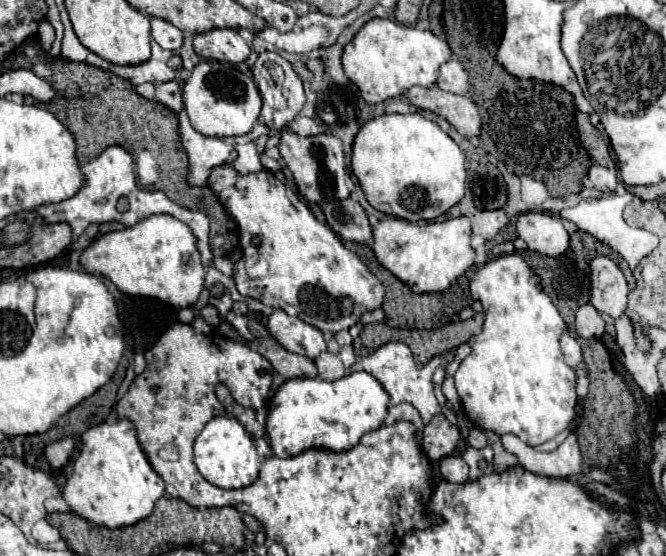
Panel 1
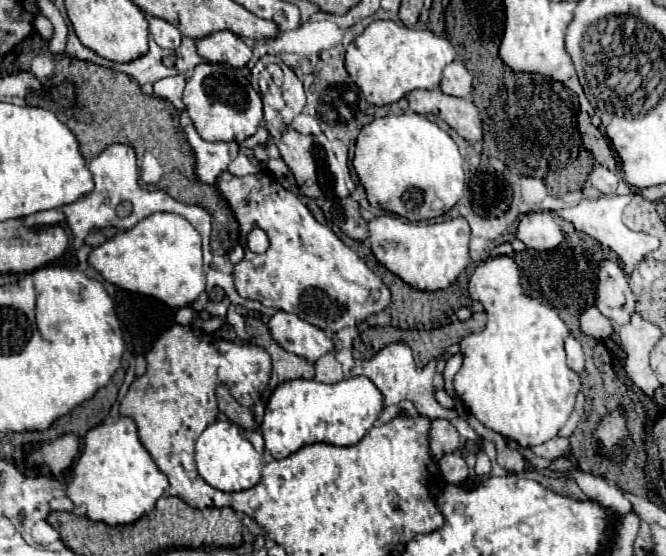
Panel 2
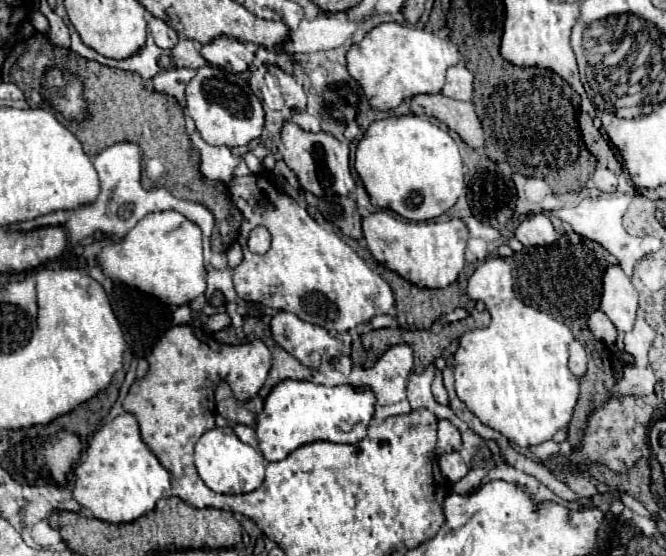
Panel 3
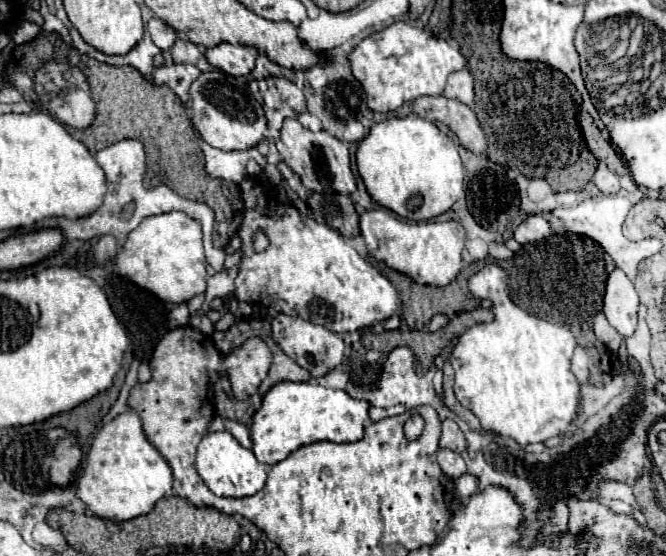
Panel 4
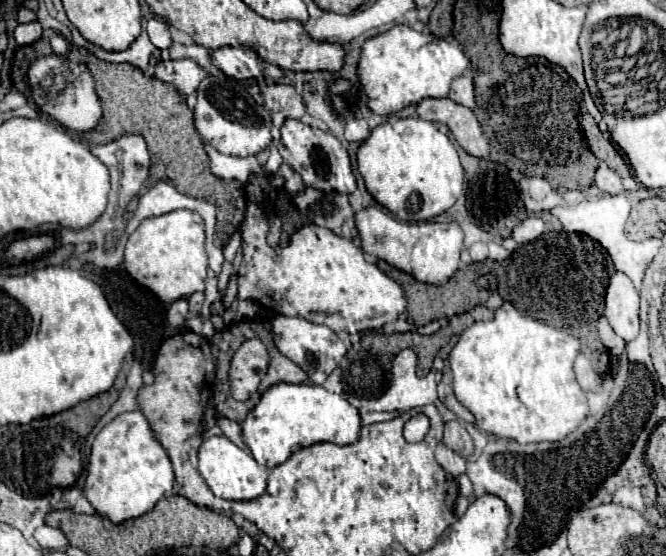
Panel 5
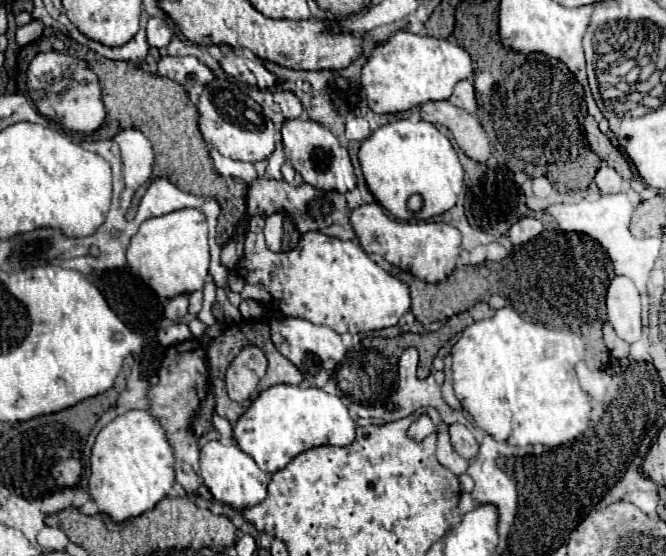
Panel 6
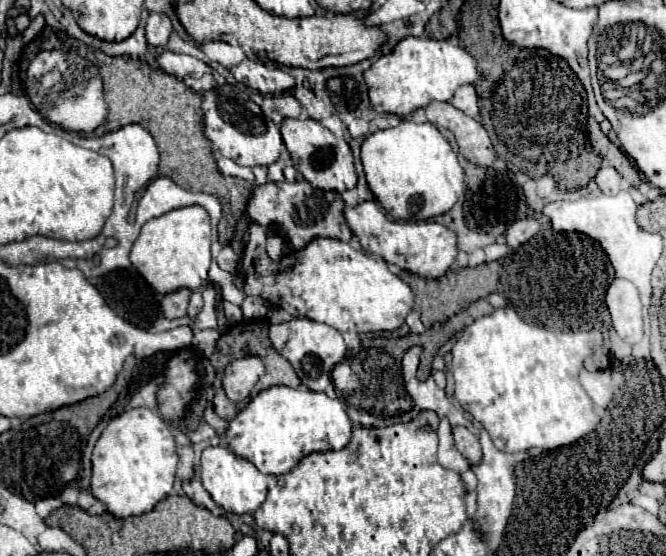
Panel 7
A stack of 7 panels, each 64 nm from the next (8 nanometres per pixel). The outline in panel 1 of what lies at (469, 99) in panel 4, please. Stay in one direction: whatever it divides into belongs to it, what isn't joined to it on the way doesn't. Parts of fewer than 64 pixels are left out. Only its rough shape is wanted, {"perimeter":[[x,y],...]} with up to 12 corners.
{"perimeter":[[458,60],[440,66],[436,86],[468,94],[468,72]]}

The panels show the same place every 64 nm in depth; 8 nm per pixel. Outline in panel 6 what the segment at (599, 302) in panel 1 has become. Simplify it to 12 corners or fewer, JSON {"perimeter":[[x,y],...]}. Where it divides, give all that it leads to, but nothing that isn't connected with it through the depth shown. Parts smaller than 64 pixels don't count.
{"perimeter":[[626,276],[606,294],[608,322],[626,342],[642,334],[640,294]]}

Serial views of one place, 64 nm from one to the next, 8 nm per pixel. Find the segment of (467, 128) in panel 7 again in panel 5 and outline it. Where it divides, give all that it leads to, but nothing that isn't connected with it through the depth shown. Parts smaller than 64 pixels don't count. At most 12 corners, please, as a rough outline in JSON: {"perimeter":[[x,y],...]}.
{"perimeter":[[422,98],[422,120],[448,124],[456,142],[486,158],[490,144],[474,112],[450,98]]}

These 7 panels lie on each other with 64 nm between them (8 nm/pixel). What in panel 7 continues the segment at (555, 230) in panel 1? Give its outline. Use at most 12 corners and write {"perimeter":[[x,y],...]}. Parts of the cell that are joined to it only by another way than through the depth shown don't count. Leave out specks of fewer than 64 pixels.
{"perimeter":[[534,218],[514,222],[506,240],[510,248],[518,248],[538,234],[540,224]]}

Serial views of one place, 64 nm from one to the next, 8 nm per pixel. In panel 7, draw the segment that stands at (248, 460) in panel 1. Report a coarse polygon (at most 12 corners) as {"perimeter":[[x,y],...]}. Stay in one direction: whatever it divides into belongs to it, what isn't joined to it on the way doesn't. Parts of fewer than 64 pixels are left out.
{"perimeter":[[228,446],[202,452],[202,484],[236,514],[256,512],[270,480]]}

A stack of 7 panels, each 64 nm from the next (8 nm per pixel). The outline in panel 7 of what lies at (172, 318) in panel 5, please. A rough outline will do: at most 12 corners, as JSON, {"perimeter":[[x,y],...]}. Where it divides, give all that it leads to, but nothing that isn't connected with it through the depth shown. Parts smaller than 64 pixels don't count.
{"perimeter":[[176,290],[162,298],[166,318],[186,316],[190,290]]}

